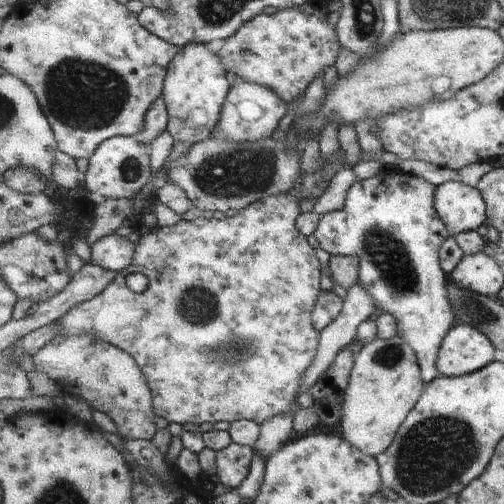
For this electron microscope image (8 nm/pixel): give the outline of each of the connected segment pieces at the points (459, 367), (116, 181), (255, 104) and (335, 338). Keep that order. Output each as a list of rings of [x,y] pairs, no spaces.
[[[457,323],[445,336],[437,359],[441,376],[458,377],[477,372],[495,360],[495,346],[480,329]]]
[[[113,137],[107,139],[88,160],[84,184],[91,192],[96,192],[104,198],[127,198],[137,194],[151,178],[151,163],[149,146],[135,140],[133,137]]]
[[[237,77],[229,91],[227,100],[224,102],[224,110],[220,114],[219,123],[216,124],[211,138],[246,143],[271,137],[271,134],[277,130],[279,122],[283,120],[283,116],[287,114],[287,103],[272,88]]]
[[[360,281],[351,289],[344,299],[344,307],[341,314],[328,326],[320,332],[320,347],[318,348],[313,364],[304,374],[304,384],[302,392],[310,392],[310,388],[322,378],[326,370],[335,362],[337,354],[344,348],[352,345],[353,340],[358,338],[358,328],[362,322],[377,316],[376,304],[373,297],[368,293],[366,288],[360,284]]]

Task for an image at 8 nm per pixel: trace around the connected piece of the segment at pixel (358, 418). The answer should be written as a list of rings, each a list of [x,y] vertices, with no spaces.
[[[397,336],[390,339],[377,339],[366,344],[354,360],[350,385],[342,404],[343,416],[339,425],[343,438],[355,448],[361,449],[361,452],[367,456],[375,458],[383,454],[393,444],[397,431],[424,394],[424,386],[424,377],[416,350],[404,338]]]

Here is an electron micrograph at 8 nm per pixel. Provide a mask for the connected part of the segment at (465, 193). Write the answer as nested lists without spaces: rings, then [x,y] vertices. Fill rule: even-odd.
[[[447,181],[436,190],[435,205],[441,220],[448,226],[451,237],[465,231],[476,231],[488,220],[488,206],[481,191],[476,187],[453,181]]]

